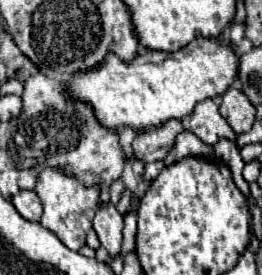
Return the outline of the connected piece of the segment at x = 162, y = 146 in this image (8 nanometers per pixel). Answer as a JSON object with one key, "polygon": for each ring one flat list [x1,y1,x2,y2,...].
{"polygon":[[166,122,166,126,158,126,158,130,138,134,132,142,132,158,142,162,164,160,178,132,182,132,182,122]]}

